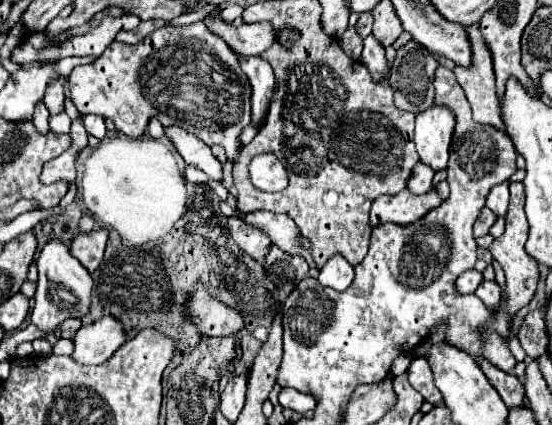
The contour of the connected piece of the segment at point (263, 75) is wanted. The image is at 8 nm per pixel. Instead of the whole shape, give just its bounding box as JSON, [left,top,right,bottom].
[241,57,275,127]

